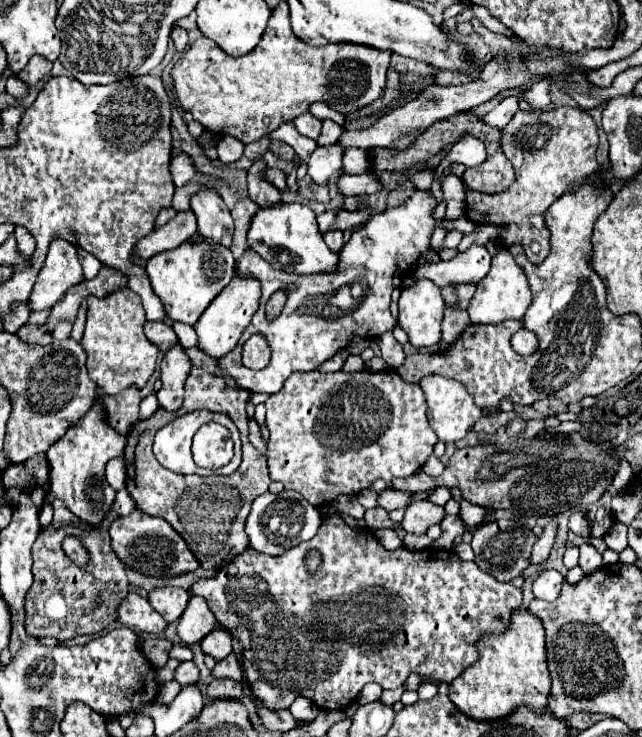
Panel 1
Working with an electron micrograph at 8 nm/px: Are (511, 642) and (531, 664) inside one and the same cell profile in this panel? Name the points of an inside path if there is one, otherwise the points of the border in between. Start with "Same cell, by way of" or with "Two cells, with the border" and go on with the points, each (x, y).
Same cell, by way of (521, 658)

